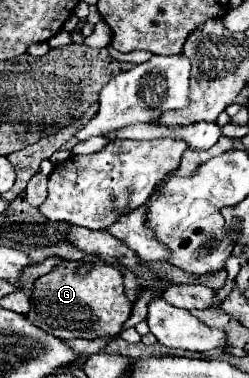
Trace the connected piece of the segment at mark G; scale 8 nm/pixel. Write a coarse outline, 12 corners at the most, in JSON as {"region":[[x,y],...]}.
{"region":[[94,256],[34,282],[28,320],[56,338],[118,334],[132,302]]}

